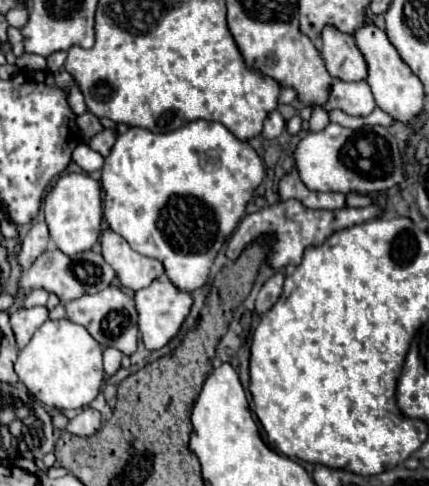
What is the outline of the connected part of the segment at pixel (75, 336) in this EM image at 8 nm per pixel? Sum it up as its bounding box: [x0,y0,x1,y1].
[16,319,104,409]

